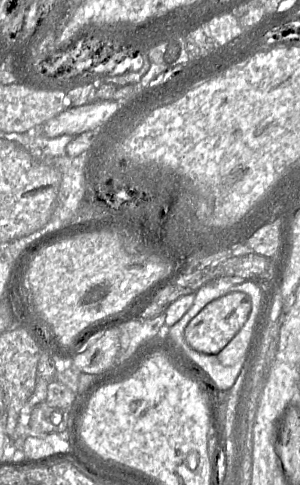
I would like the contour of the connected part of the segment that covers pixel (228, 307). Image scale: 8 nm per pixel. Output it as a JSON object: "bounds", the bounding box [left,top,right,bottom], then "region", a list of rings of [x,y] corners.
{"bounds":[185,292,251,355],"region":[[[230,292],[209,302],[185,328],[185,340],[194,350],[217,355],[240,331],[251,311],[250,296],[242,292]]]}

